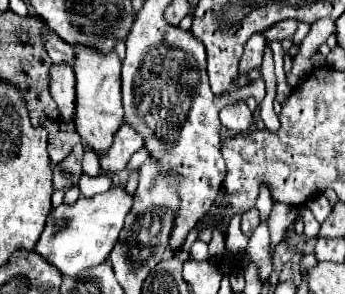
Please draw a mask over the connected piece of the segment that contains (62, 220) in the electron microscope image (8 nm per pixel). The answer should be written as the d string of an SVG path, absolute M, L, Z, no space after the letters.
M112 187L106 193L94 195L92 199L80 197L74 205L56 207L42 231L34 251L42 255L48 263L58 267L64 275L76 277L82 269L100 265L108 259L112 247L118 241L118 233L122 231L124 217L132 207L132 197L124 191L124 187Z

